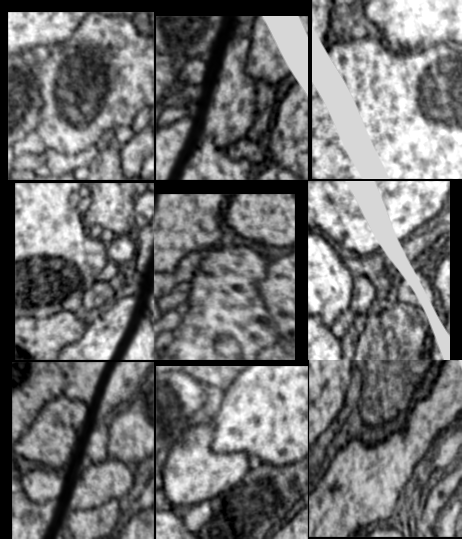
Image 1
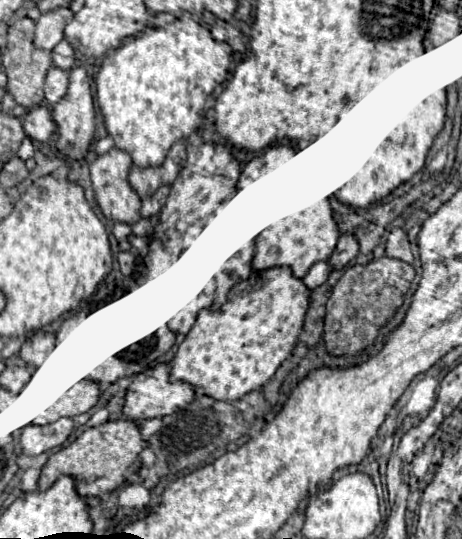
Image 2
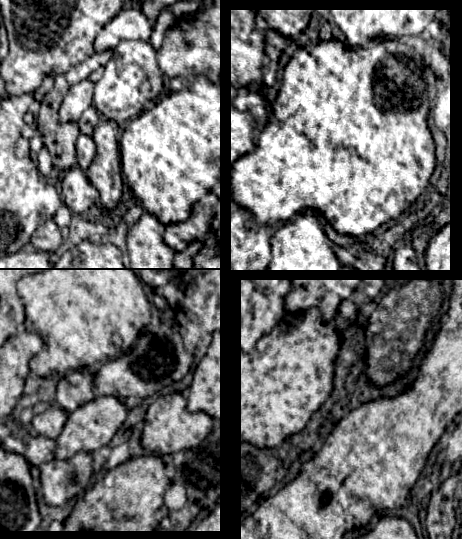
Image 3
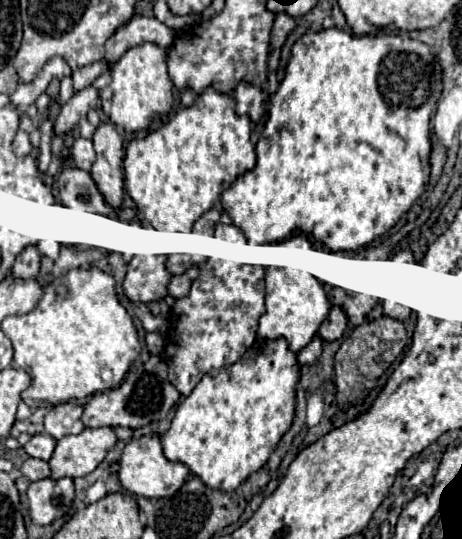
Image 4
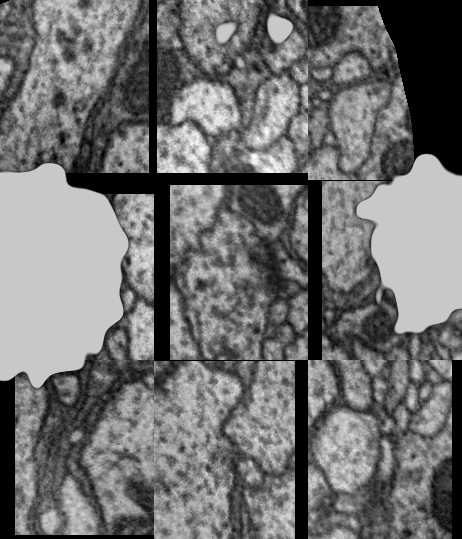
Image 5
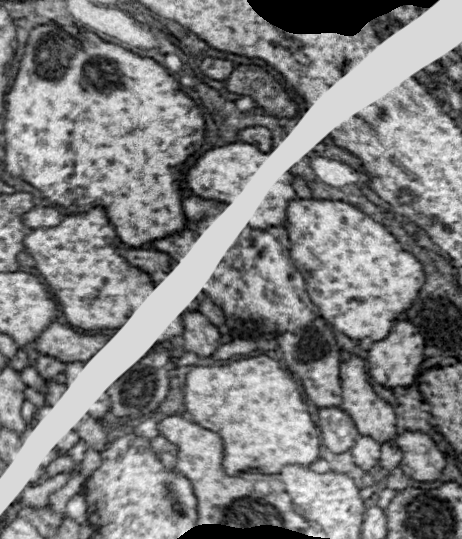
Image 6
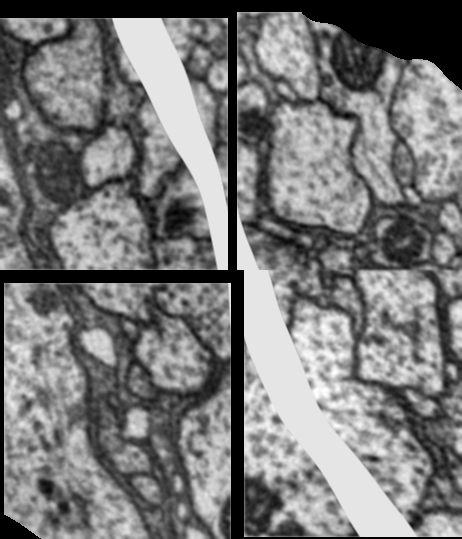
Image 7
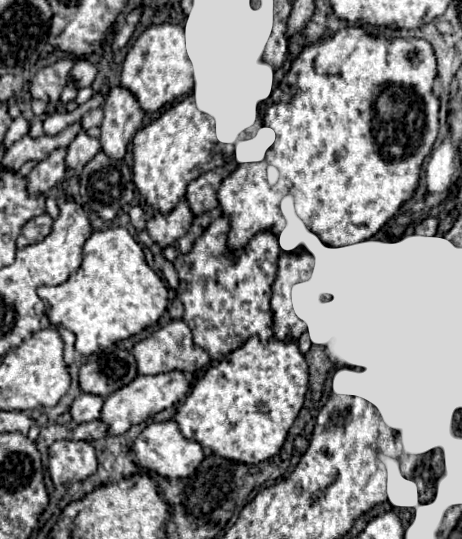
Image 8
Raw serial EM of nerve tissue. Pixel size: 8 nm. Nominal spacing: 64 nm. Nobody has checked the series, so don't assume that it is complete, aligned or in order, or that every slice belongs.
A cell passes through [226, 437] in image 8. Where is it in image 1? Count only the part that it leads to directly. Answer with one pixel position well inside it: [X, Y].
[291, 405]

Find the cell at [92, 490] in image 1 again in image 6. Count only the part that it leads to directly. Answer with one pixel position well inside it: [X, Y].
[376, 418]

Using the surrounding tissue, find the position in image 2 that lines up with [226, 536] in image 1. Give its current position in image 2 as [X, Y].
[175, 447]

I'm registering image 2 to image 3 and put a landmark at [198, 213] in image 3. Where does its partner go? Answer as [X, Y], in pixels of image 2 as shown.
[170, 155]

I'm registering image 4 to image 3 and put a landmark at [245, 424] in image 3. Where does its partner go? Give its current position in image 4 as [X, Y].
[204, 455]

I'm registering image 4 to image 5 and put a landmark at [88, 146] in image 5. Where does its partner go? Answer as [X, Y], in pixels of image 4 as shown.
[254, 501]

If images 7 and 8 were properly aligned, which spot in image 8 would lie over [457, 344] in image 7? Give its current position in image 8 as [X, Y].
[181, 87]

